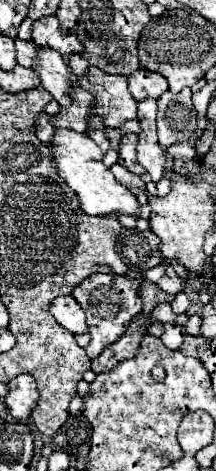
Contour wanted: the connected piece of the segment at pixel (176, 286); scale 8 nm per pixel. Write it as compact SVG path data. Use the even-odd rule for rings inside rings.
M167 266L165 276L159 280L159 288L169 294L179 294L183 290L183 286L185 286L185 280L181 276L177 276L171 266Z

